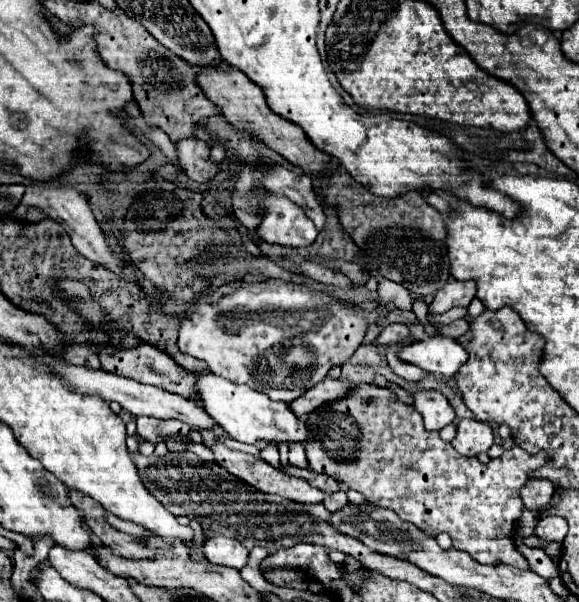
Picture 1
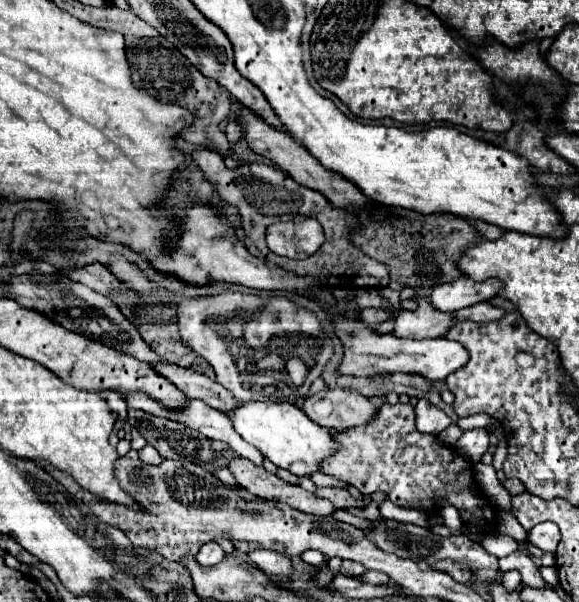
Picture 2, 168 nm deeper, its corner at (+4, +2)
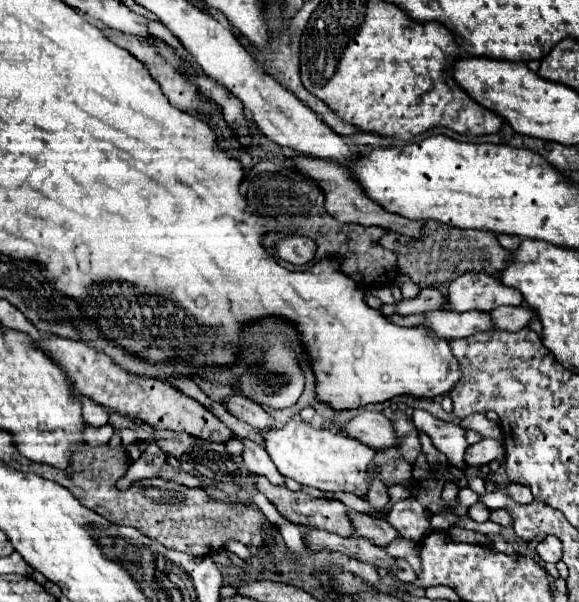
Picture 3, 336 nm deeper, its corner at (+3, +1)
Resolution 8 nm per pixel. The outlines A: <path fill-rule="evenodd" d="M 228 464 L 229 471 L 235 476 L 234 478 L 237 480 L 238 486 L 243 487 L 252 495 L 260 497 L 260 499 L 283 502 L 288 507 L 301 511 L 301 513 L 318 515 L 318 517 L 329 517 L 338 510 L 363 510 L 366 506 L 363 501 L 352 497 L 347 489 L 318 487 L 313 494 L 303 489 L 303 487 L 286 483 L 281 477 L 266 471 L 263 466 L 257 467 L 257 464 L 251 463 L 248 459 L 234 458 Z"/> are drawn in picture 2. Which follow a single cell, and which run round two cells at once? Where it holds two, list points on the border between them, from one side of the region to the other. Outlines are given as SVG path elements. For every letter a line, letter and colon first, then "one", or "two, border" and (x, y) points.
A: two, border (313, 494), (327, 498), (338, 509)

